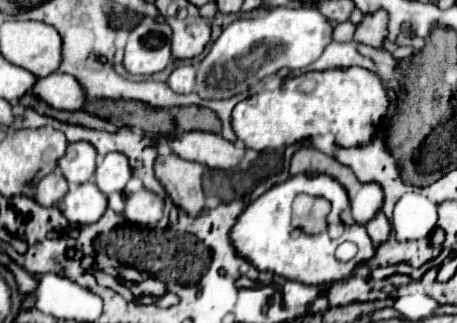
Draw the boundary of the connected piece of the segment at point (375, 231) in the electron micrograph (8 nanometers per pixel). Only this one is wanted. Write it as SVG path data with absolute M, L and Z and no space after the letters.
M379 211L377 217L371 219L365 227L367 227L367 233L369 233L373 245L385 243L385 241L389 239L389 235L391 235L391 223L389 223L387 217L383 215L383 211Z

